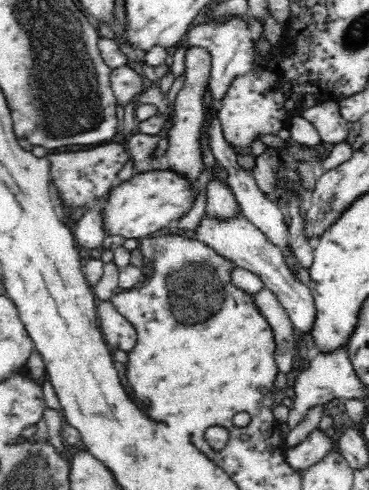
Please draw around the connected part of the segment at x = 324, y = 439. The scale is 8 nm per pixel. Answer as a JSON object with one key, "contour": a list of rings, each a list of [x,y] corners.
{"contour":[[[314,431],[302,443],[294,447],[284,447],[284,460],[292,470],[302,472],[307,467],[318,463],[325,455],[334,451],[333,434],[328,431]]]}

